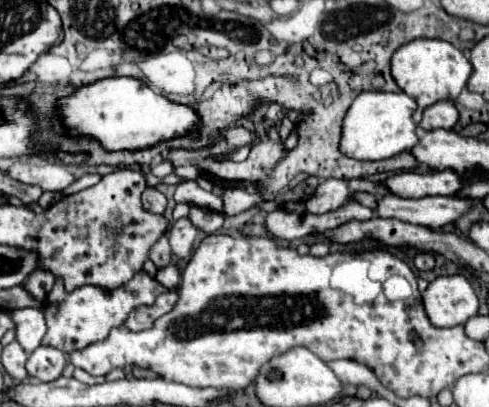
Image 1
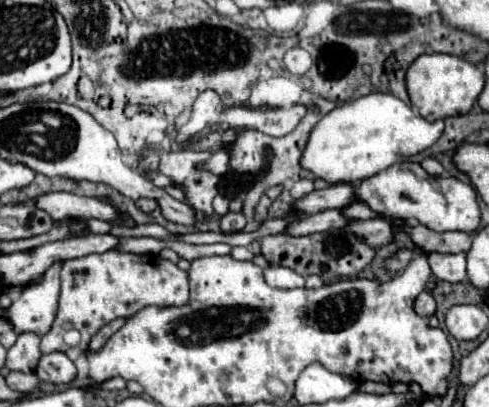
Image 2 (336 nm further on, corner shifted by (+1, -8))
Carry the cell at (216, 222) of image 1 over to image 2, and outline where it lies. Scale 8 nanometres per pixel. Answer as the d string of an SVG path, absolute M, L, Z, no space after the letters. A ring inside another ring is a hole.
M227 212L221 218L221 230L223 232L239 232L245 228L245 224L247 224L247 220L241 212Z

